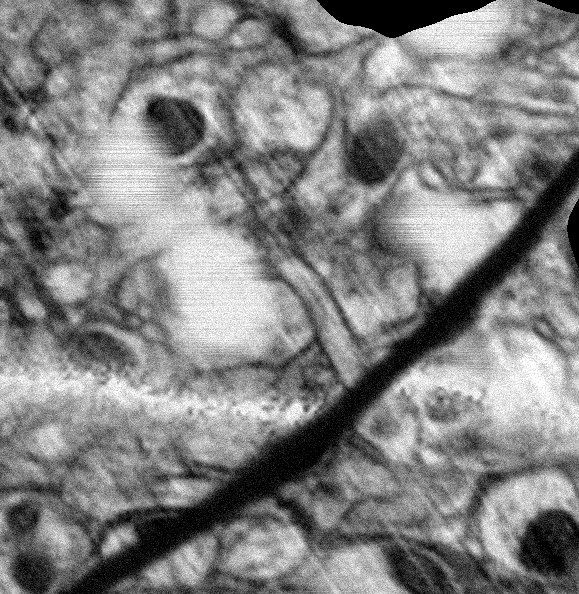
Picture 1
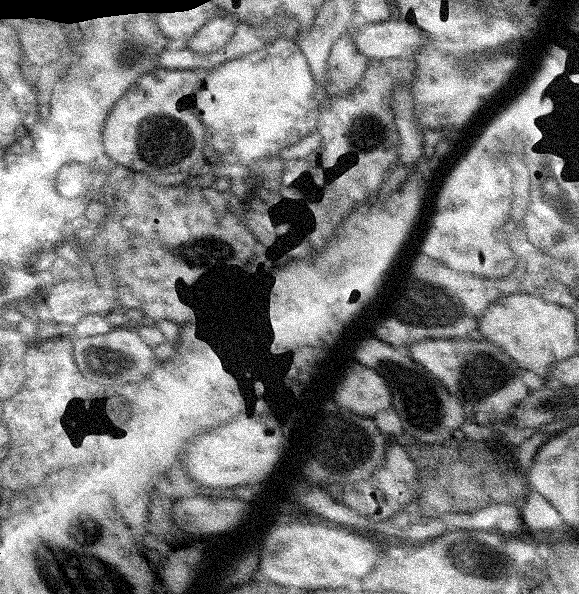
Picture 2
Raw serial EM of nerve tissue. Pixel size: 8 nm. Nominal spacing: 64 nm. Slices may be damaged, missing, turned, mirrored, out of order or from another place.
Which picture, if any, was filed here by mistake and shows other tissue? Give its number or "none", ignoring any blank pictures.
none

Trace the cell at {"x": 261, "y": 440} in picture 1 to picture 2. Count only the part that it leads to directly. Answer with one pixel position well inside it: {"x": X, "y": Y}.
{"x": 252, "y": 449}

